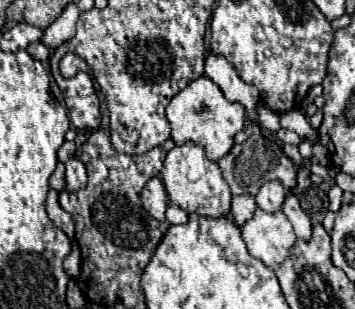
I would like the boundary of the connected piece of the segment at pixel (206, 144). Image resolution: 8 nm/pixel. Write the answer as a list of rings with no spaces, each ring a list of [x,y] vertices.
[[[201,76],[197,80],[191,80],[181,92],[177,92],[169,106],[167,106],[167,118],[171,124],[171,138],[175,144],[181,142],[195,142],[201,144],[207,152],[207,158],[217,162],[221,156],[225,156],[233,146],[233,136],[243,130],[245,124],[245,108],[239,102],[229,102],[221,88],[209,78]]]

